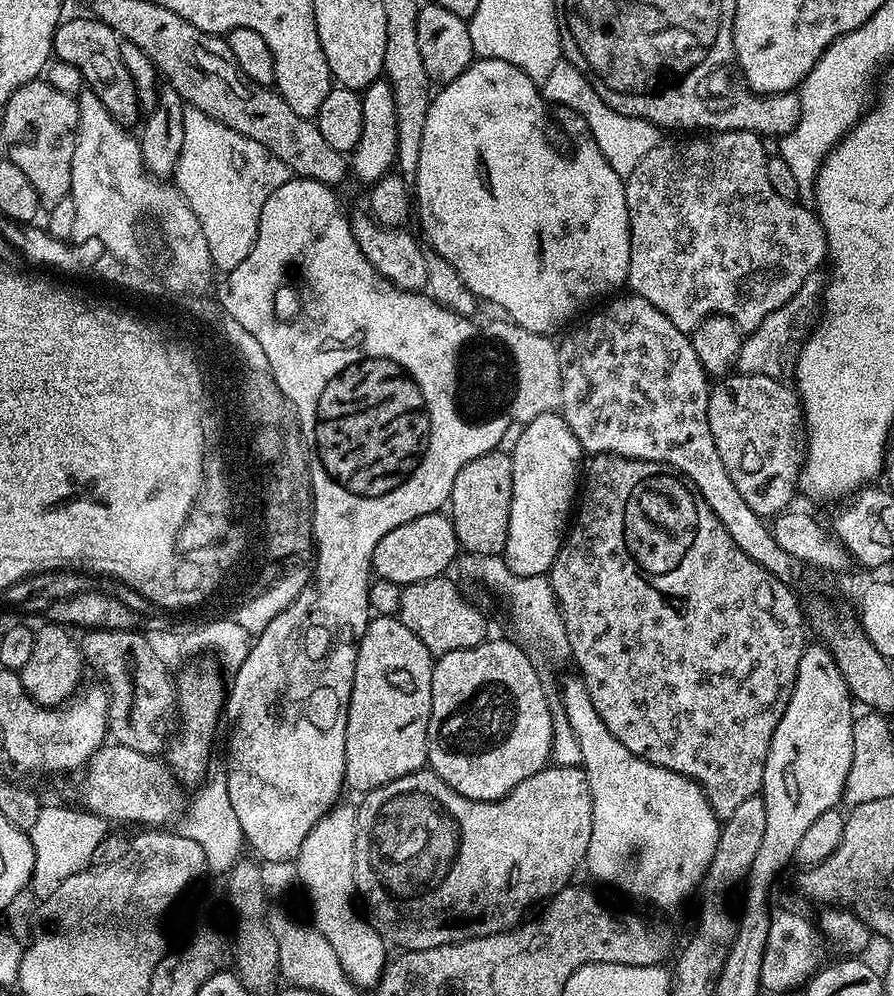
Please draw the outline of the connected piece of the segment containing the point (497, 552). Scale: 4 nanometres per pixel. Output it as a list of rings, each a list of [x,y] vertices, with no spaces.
[[[481,451],[473,460],[466,462],[462,470],[458,470],[450,497],[450,519],[456,543],[465,553],[489,558],[499,557],[503,553],[510,526],[513,490],[512,457],[506,453]]]

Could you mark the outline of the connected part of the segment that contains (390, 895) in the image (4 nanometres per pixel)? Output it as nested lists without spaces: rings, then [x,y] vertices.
[[[545,766],[541,772],[535,772],[530,778],[518,782],[518,786],[511,788],[500,800],[466,798],[455,792],[446,782],[442,782],[442,778],[431,770],[411,772],[402,778],[394,778],[394,782],[386,782],[386,786],[378,786],[374,790],[363,793],[361,800],[364,801],[355,805],[356,837],[352,851],[356,890],[359,899],[363,903],[364,900],[368,903],[373,916],[371,919],[389,937],[392,935],[401,944],[399,947],[404,950],[454,944],[458,940],[473,940],[476,936],[492,936],[495,932],[506,932],[517,927],[525,919],[524,911],[531,904],[544,899],[547,901],[559,893],[556,891],[575,874],[576,867],[579,864],[581,867],[585,863],[590,846],[590,834],[592,833],[590,786],[588,776],[580,766],[570,768]]]

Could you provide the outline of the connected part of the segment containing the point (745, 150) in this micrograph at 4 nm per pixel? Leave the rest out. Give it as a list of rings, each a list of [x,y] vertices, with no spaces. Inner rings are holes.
[[[718,132],[711,134],[696,134],[693,140],[684,140],[681,144],[657,144],[638,166],[634,166],[632,173],[624,180],[624,193],[628,207],[628,229],[630,230],[630,266],[628,267],[627,287],[637,296],[641,296],[650,306],[659,312],[664,312],[674,322],[679,332],[691,334],[707,316],[719,313],[729,316],[736,323],[741,333],[753,332],[766,317],[774,310],[778,310],[791,296],[802,287],[813,275],[812,272],[820,263],[825,263],[828,241],[824,228],[819,219],[814,218],[796,200],[787,200],[774,194],[774,186],[770,186],[770,178],[766,178],[768,156],[764,152],[765,141],[754,132]]]

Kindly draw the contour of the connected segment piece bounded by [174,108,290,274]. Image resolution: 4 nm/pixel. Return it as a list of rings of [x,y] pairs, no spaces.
[[[196,108],[185,111],[182,150],[176,163],[174,184],[200,223],[217,273],[233,272],[238,262],[250,254],[266,198],[289,179],[288,167],[258,142],[211,120]]]

